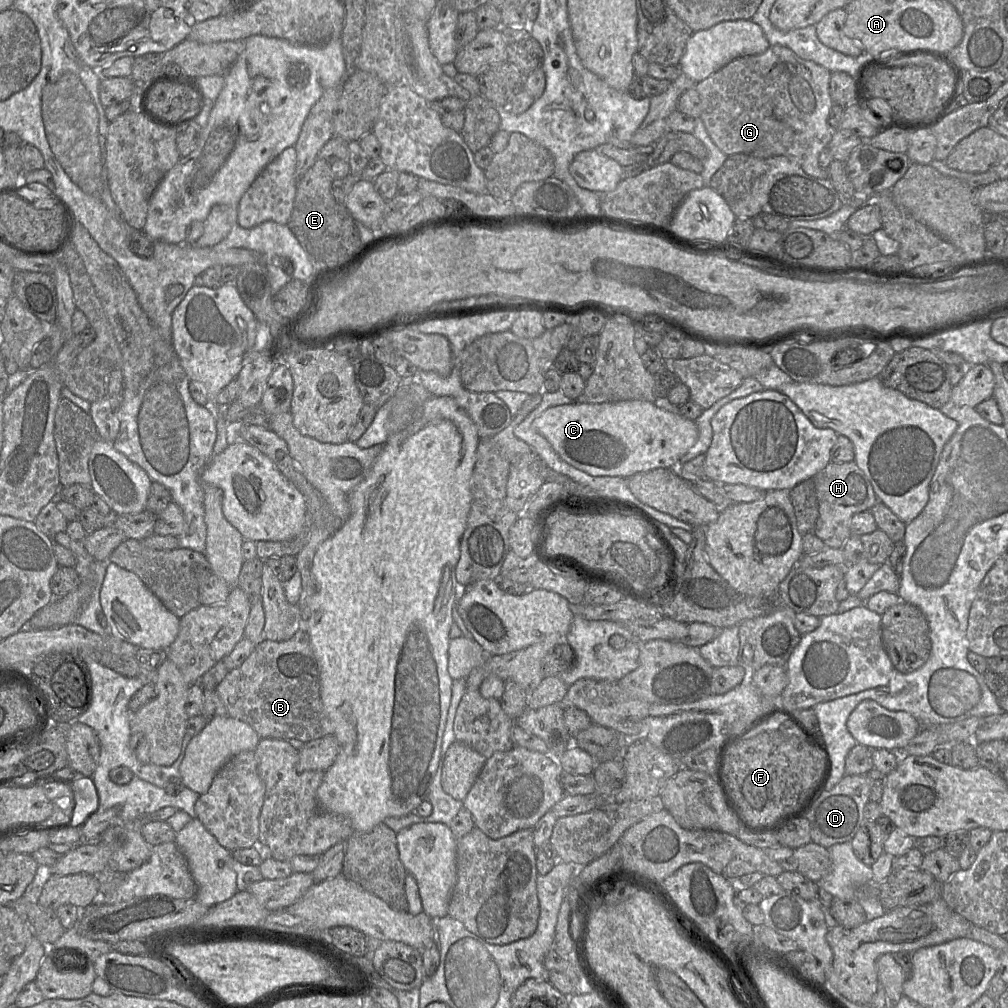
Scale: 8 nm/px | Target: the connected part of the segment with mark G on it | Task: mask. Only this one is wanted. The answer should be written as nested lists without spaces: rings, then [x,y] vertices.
[[[770,46],[769,49],[767,49],[762,54],[743,56],[732,60],[721,69],[695,85],[695,89],[697,90],[701,98],[700,117],[702,118],[706,130],[712,141],[722,152],[724,152],[728,156],[739,153],[748,153],[759,158],[789,155],[793,156],[798,161],[802,169],[808,175],[819,179],[827,179],[828,171],[827,169],[823,169],[819,165],[818,157],[820,152],[828,146],[834,134],[834,130],[828,123],[829,113],[833,105],[833,100],[830,96],[829,89],[831,74],[832,73],[825,67],[813,61],[805,60],[799,57],[795,52],[785,46]]]

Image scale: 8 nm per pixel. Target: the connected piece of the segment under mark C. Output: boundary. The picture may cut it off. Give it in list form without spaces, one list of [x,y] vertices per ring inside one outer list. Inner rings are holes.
[[[625,400],[619,402],[608,402],[600,404],[578,403],[573,401],[570,404],[552,406],[542,412],[532,422],[533,429],[542,435],[554,449],[554,451],[568,464],[593,476],[609,476],[629,478],[632,475],[657,468],[676,468],[679,460],[696,443],[698,439],[698,427],[695,420],[683,417],[679,412],[671,412],[661,409],[654,402],[645,400]]]

